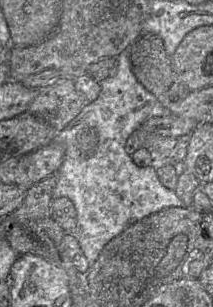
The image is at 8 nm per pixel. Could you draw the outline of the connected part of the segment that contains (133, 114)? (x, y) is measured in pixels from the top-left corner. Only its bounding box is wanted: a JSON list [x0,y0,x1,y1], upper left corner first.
[52,46,185,266]

